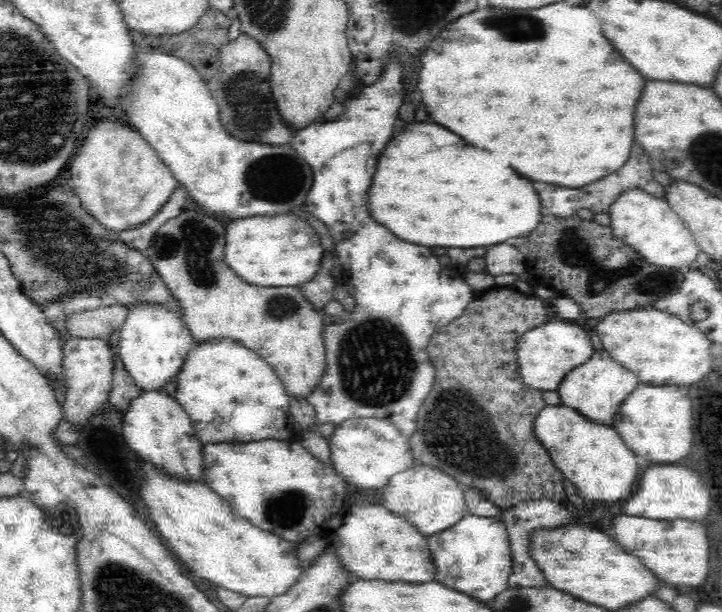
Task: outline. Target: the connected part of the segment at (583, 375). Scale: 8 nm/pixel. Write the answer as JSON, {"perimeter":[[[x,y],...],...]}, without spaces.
{"perimeter":[[[593,349],[590,356],[576,368],[566,372],[558,384],[559,399],[563,404],[577,409],[600,424],[611,424],[618,404],[636,388],[639,380],[633,372],[616,362],[604,349]]]}

